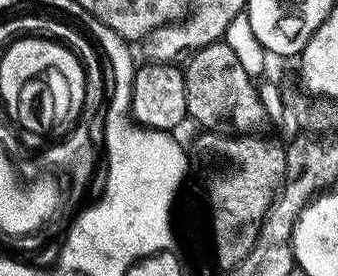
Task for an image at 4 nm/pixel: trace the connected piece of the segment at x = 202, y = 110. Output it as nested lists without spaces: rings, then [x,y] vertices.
[[[221,39],[198,49],[191,57],[194,58],[191,59],[190,66],[185,66],[184,69],[188,116],[197,121],[203,130],[215,129],[220,133],[218,135],[249,134],[250,121],[263,116],[264,110],[252,85],[250,89],[249,74],[244,71],[244,67],[240,67],[232,47],[228,47],[225,40]]]

